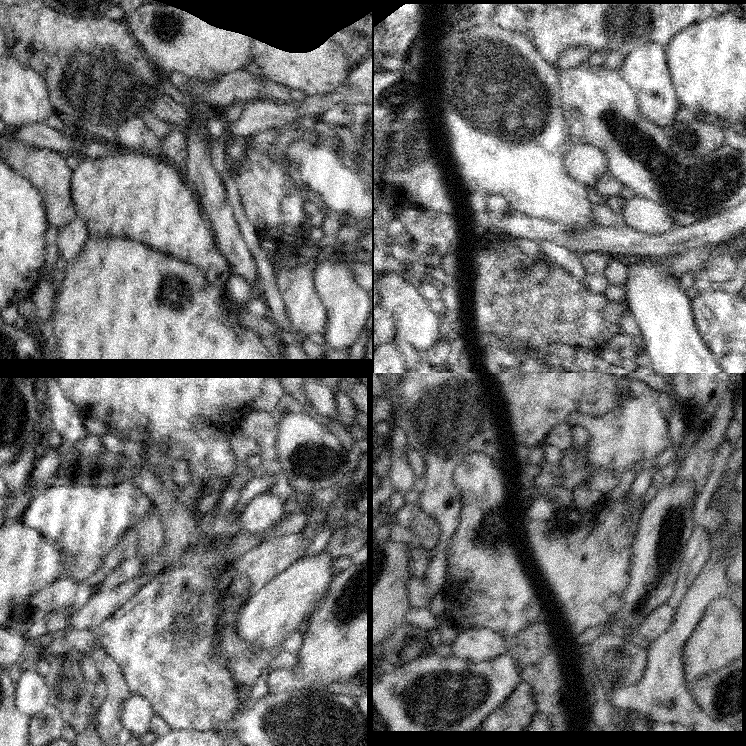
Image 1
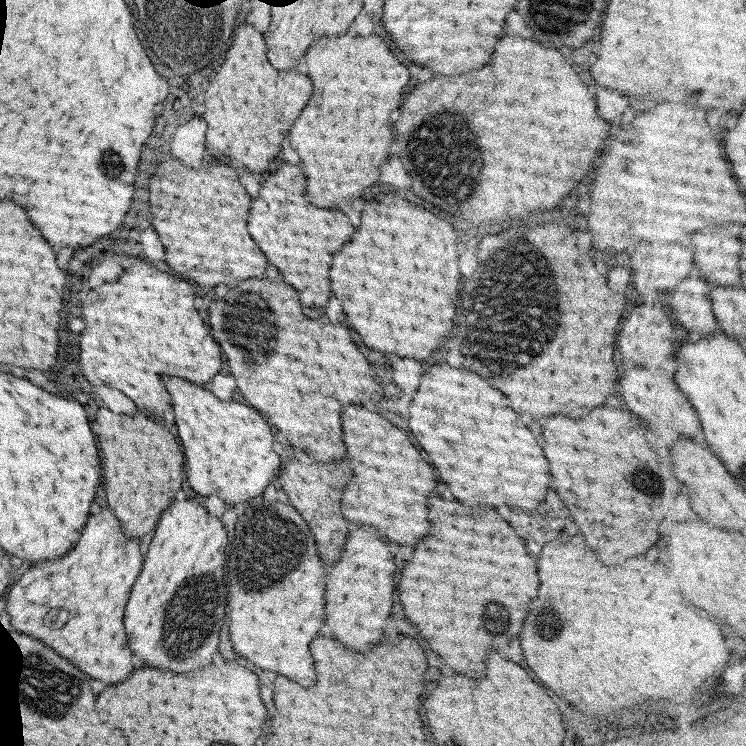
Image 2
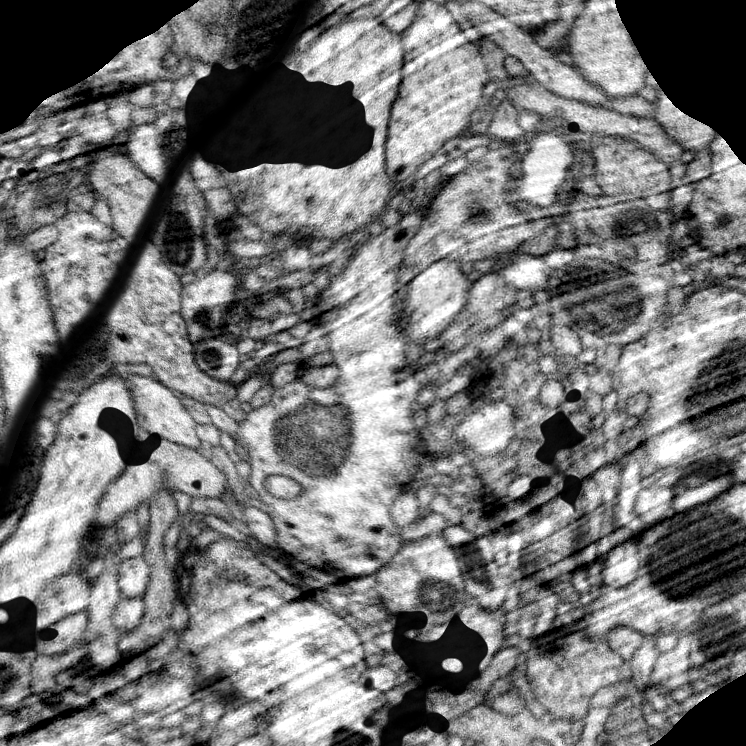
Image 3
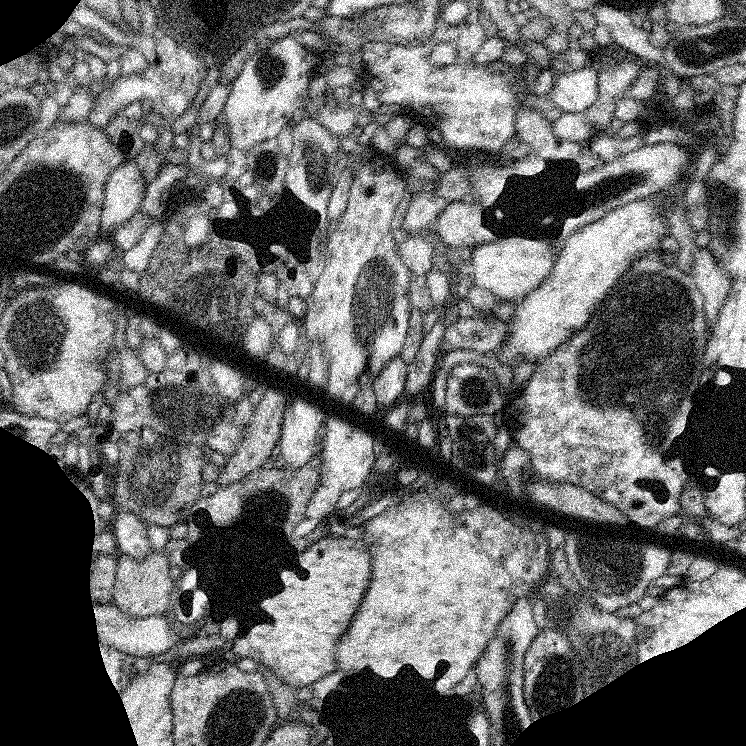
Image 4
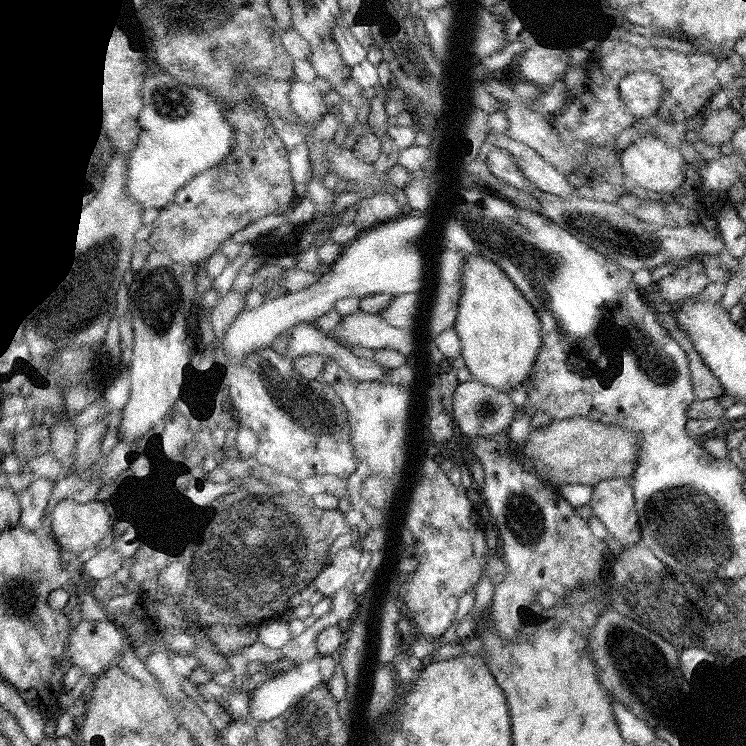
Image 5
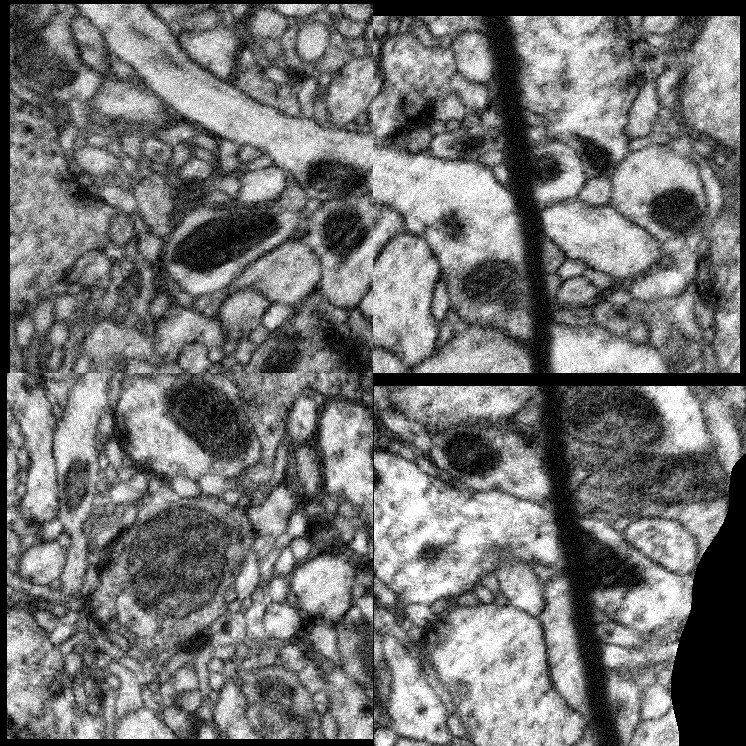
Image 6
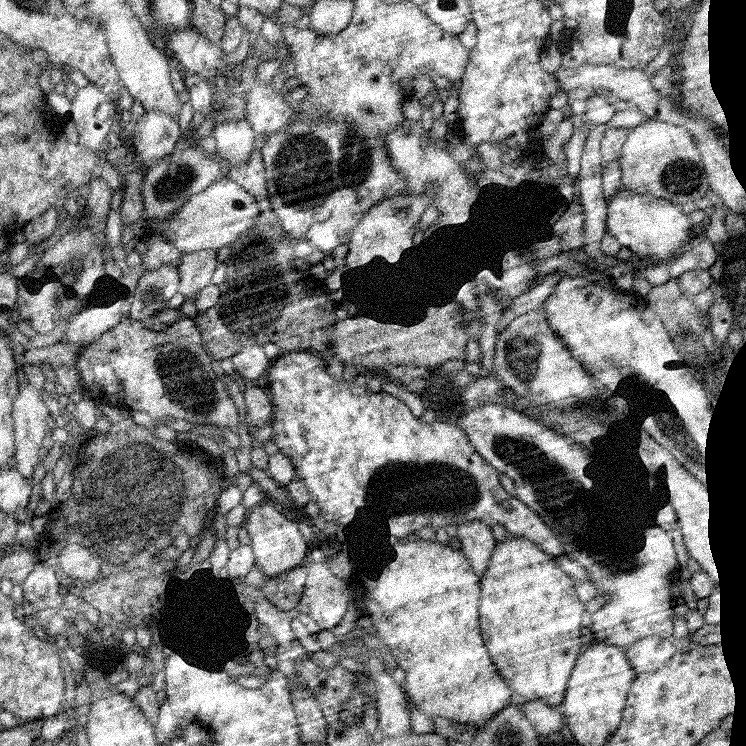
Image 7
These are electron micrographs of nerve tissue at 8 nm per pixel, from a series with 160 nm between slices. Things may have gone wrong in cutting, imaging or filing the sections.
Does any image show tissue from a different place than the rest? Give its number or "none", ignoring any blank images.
2

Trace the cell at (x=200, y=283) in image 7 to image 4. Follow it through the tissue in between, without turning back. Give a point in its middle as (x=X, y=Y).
(x=461, y=223)

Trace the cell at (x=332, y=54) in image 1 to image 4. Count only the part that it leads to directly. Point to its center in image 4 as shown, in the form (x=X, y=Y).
(x=146, y=589)

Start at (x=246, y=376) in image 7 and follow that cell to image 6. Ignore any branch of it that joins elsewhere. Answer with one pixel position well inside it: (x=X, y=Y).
(x=301, y=424)

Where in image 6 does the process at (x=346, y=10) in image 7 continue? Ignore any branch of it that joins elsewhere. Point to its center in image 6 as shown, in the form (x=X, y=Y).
(x=360, y=81)

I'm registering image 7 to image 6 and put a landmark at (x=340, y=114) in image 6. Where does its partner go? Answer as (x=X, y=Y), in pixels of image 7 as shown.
(x=300, y=56)

